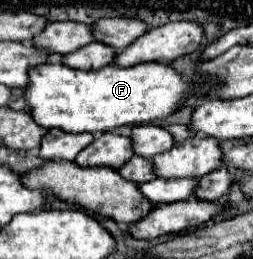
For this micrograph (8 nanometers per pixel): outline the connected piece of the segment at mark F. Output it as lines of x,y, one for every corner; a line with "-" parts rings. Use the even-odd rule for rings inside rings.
48,62
28,70
28,86
22,98
36,124
78,134
108,132
118,126
136,126
154,118
166,118
192,92
194,84
184,82
168,64
152,62
130,68
108,64
108,68
84,72
70,70
60,62

